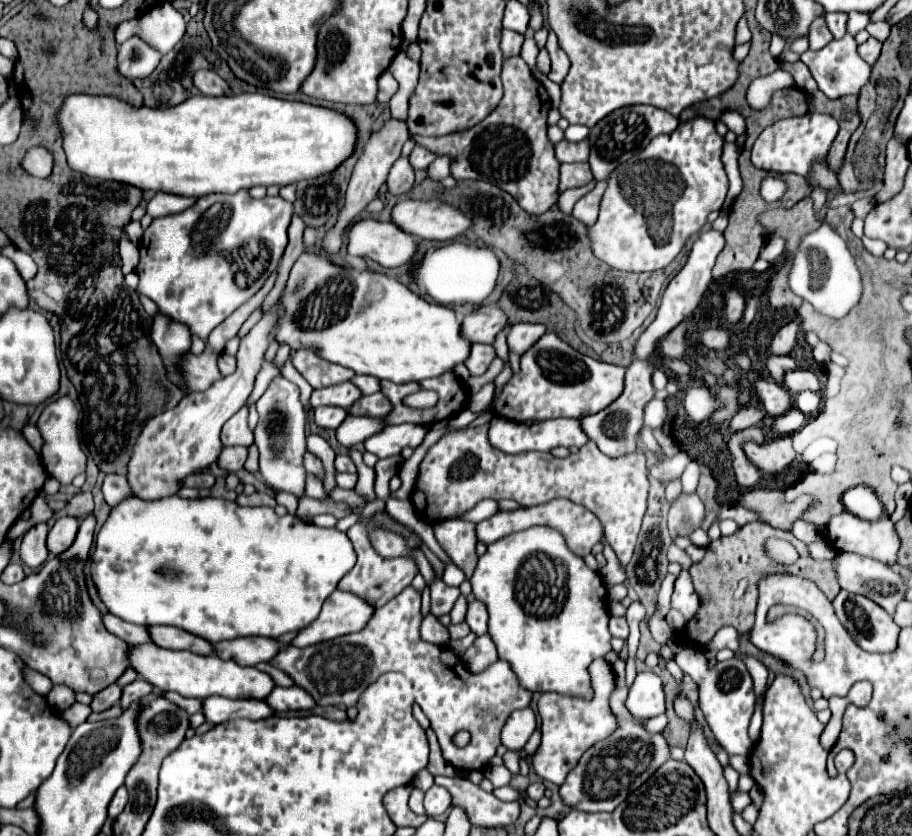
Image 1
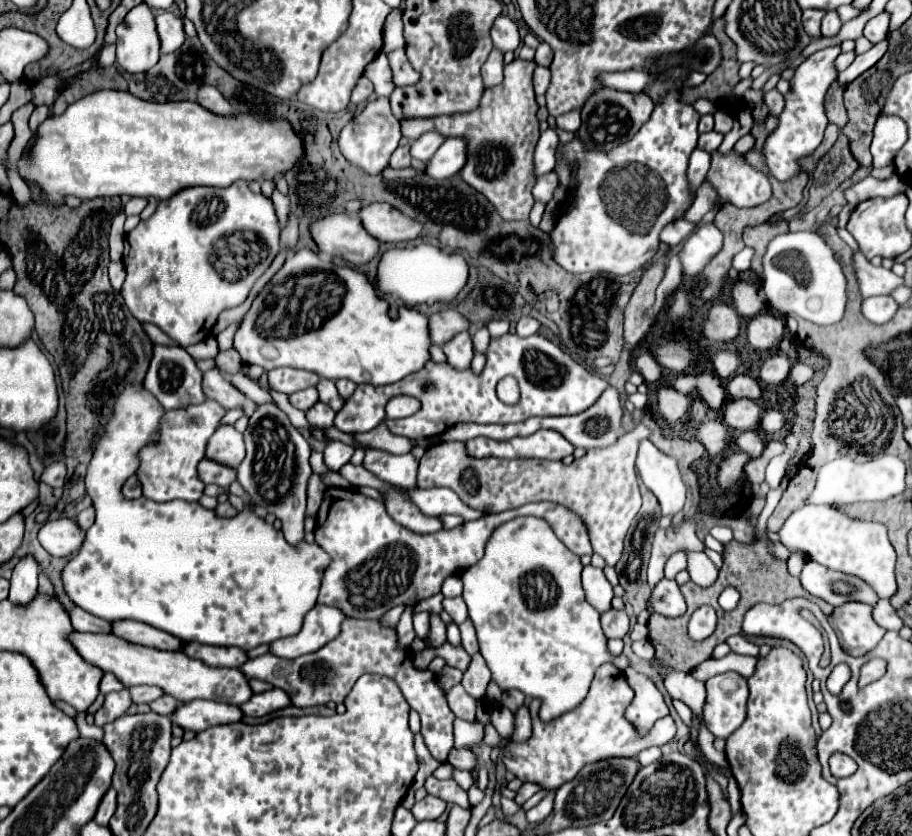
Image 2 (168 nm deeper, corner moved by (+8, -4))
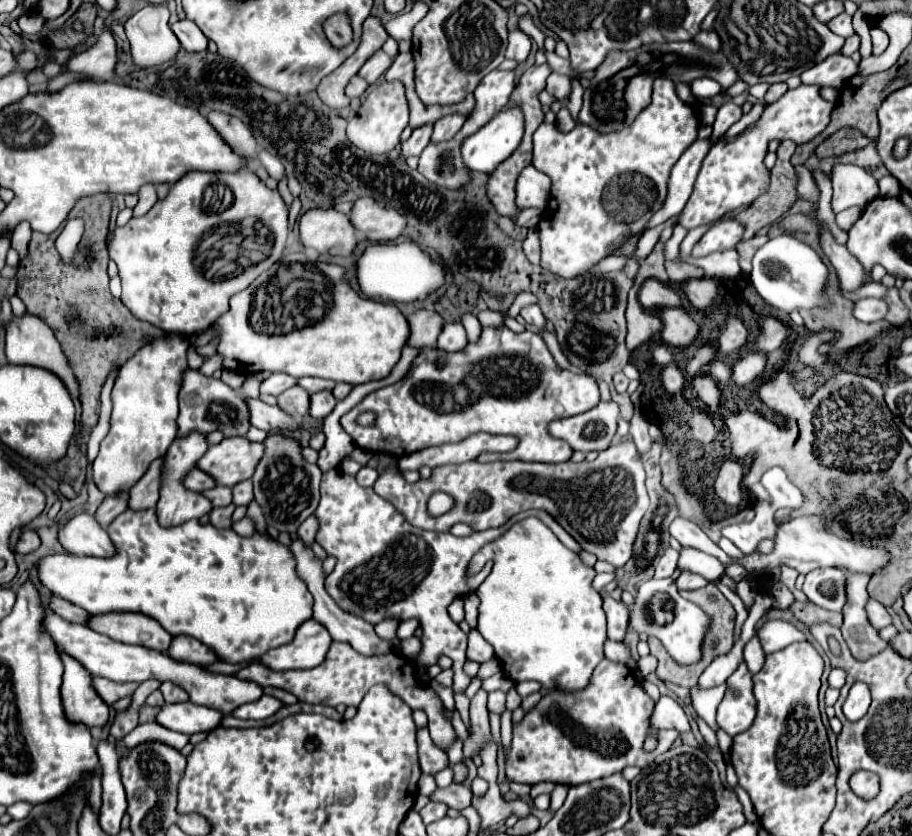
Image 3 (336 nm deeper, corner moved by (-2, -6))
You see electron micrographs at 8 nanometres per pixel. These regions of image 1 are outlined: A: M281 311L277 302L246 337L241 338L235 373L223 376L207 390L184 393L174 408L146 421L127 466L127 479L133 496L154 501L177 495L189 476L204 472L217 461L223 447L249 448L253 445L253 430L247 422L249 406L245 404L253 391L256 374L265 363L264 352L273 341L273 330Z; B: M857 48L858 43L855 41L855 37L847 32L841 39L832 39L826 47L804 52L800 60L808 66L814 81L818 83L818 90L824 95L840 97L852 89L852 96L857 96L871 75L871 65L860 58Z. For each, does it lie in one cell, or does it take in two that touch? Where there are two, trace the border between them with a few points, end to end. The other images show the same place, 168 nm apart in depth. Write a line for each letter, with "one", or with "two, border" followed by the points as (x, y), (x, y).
A: two, border (244, 406), (221, 427), (219, 441), (223, 446)
B: one

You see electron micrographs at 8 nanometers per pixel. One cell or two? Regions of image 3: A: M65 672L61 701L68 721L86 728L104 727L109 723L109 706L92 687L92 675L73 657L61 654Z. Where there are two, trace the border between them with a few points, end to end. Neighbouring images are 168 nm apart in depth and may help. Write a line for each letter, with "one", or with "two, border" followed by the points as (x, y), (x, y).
A: one

